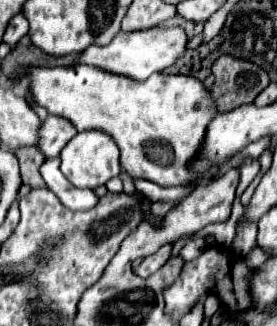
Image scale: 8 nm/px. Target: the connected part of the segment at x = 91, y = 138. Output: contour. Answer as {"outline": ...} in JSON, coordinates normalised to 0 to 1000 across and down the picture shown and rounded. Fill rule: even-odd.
{"outline":[[[318,399],[318,405],[289,405],[274,411],[217,466],[217,521],[224,534],[253,552],[260,571],[274,577],[347,577],[383,564],[397,546],[433,534],[433,491],[426,491],[433,466],[419,436],[390,417],[368,411],[361,399]]]}

